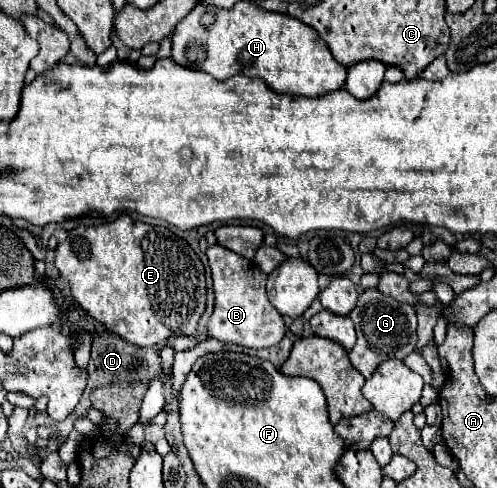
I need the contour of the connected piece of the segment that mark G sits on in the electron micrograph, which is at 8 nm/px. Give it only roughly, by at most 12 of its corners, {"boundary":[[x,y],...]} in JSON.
{"boundary":[[363,290],[349,360],[365,378],[415,348],[413,306]]}

